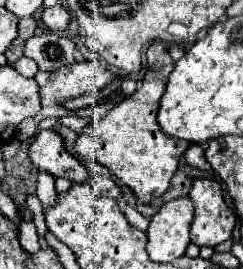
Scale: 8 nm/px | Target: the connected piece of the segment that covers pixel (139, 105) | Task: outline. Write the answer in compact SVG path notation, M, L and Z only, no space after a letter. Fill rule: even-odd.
M155 42L147 48L147 60L157 60L157 64L147 70L137 90L129 98L115 104L105 116L89 124L73 144L79 156L105 166L145 204L153 202L169 188L169 180L179 166L179 156L189 146L187 142L173 142L173 138L165 138L155 120L161 92L165 92L167 76L173 70L173 60L161 42Z

